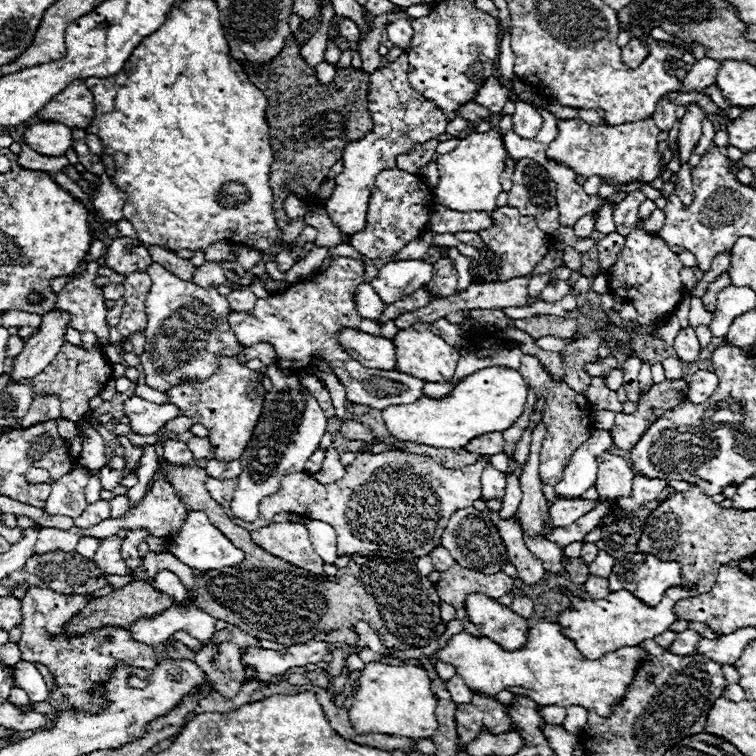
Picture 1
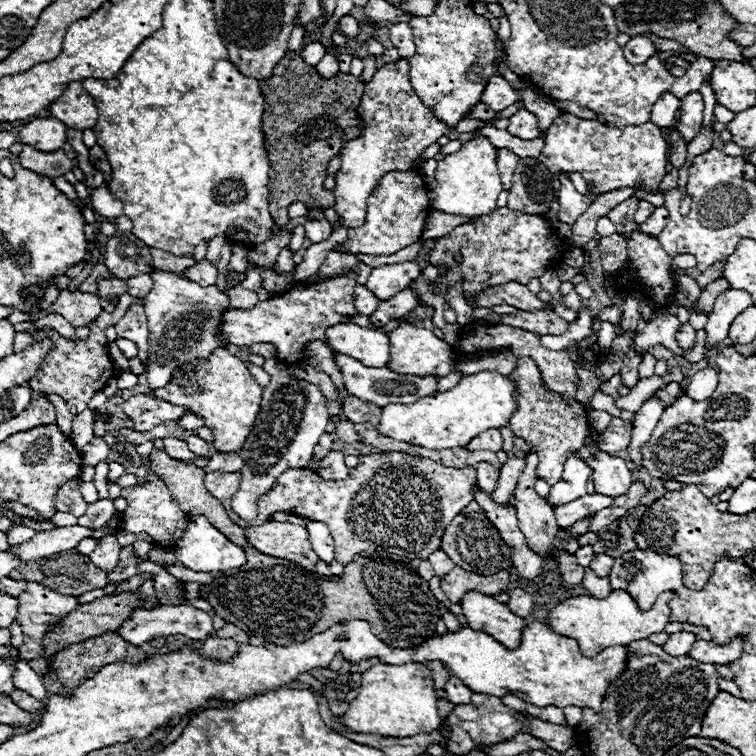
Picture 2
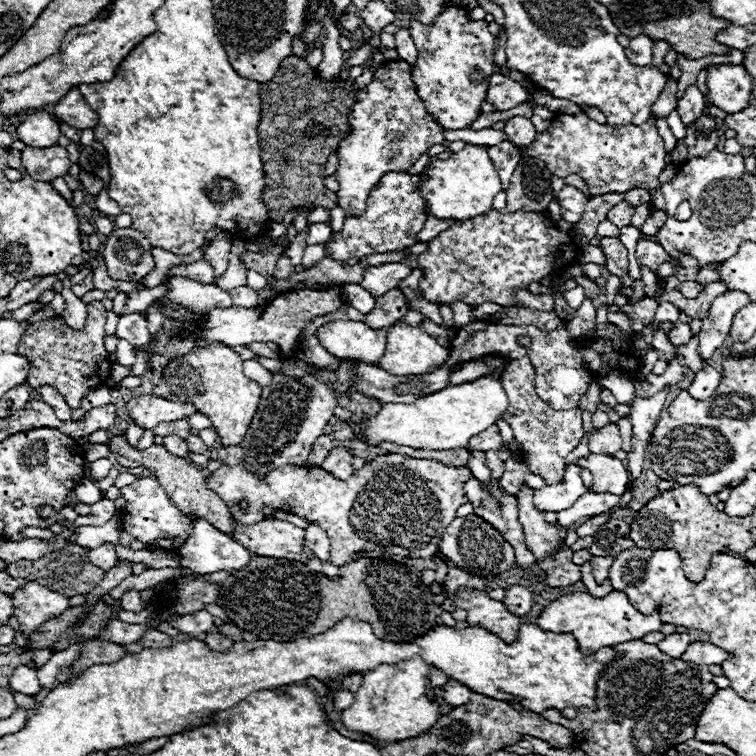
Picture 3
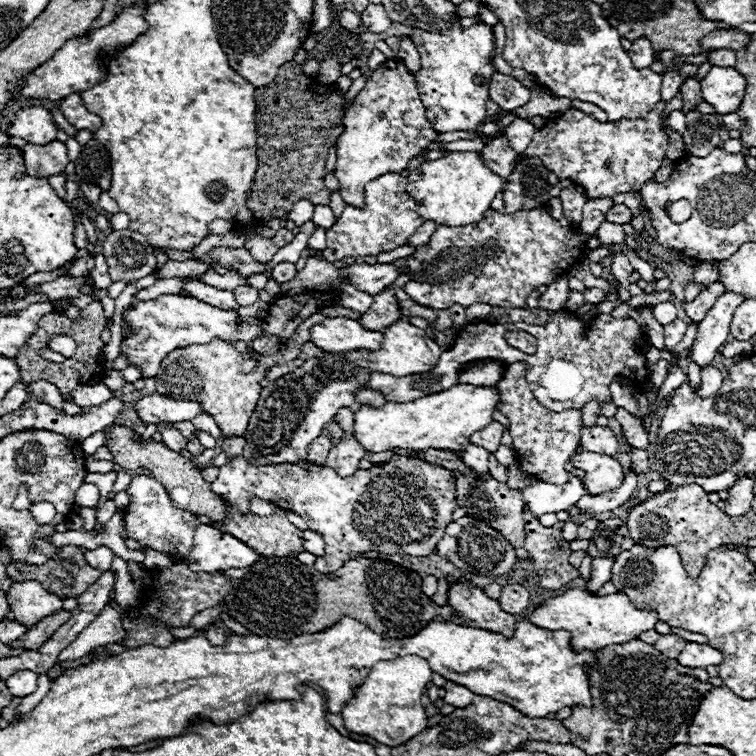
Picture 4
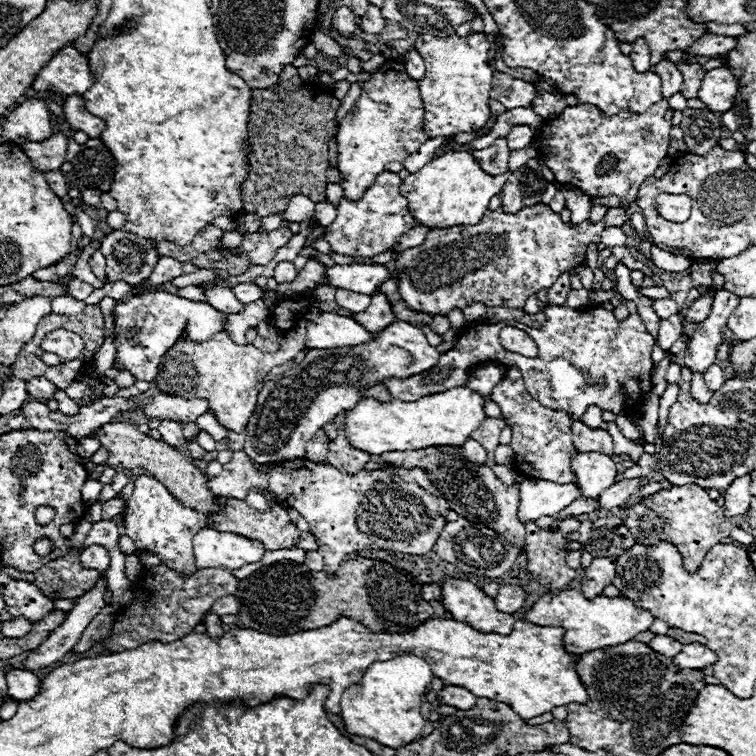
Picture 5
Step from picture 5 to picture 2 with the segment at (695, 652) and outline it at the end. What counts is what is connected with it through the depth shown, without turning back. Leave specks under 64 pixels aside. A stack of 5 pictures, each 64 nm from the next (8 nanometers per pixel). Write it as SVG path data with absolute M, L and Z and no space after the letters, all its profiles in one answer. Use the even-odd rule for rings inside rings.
M742 636L732 638L724 646L720 646L716 642L698 640L696 646L692 646L692 654L688 654L688 656L696 658L700 662L706 662L706 664L730 664L730 662L740 658L742 646L744 646L744 638Z

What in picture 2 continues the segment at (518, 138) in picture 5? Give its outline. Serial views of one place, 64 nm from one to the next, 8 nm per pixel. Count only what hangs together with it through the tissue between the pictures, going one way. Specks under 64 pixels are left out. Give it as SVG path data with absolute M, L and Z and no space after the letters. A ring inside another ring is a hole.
M520 108L514 116L510 116L510 126L508 126L510 134L516 134L522 140L532 140L540 134L538 130L538 118L536 114L528 112L526 108Z

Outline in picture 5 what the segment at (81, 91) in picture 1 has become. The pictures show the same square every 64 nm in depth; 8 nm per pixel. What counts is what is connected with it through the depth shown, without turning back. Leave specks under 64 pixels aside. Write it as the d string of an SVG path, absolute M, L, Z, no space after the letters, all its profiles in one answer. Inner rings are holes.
M68 96L62 104L66 122L74 128L74 130L82 130L86 132L90 138L98 138L100 132L104 130L106 122L94 114L90 114L84 106L84 100L80 96Z

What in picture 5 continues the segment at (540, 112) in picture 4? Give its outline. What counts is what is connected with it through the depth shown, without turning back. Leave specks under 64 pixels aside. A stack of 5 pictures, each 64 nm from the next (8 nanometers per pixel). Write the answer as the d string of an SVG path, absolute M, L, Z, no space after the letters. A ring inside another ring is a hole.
M538 90L536 98L534 98L534 102L530 106L532 106L532 110L538 116L542 116L542 118L554 118L554 116L562 114L562 110L568 106L568 102L560 94L550 94L550 92Z

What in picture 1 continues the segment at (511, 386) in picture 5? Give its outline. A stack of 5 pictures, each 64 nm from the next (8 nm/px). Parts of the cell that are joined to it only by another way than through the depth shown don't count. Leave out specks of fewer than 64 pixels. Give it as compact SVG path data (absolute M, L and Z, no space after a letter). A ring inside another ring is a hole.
M528 354L522 356L520 374L524 374L524 380L528 382L528 386L534 388L538 398L540 396L546 398L542 420L548 424L548 432L546 432L546 438L542 442L542 452L540 452L540 478L542 478L542 484L556 486L564 478L564 470L570 464L572 454L592 434L592 406L588 404L586 396L574 392L566 382L554 380L552 374L534 356L528 356Z

